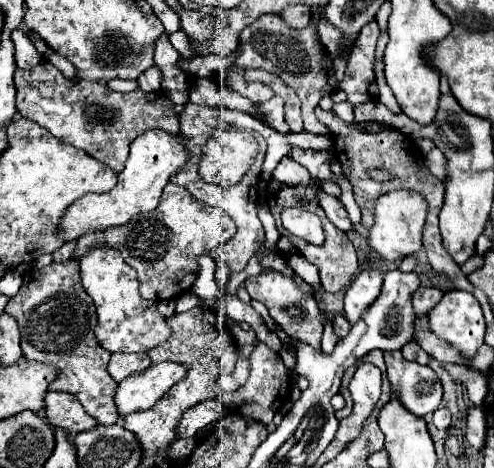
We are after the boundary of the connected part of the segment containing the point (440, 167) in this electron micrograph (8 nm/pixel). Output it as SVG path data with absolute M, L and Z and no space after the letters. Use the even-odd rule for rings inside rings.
M431 149L427 155L425 155L425 165L431 169L431 173L435 177L439 177L441 181L447 179L447 171L445 171L445 155L441 149Z

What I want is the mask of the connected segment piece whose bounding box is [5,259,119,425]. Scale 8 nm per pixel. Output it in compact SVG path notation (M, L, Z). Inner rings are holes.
M75 259L51 263L43 269L33 269L23 277L23 285L5 307L19 323L21 351L27 359L51 363L59 369L59 379L51 383L51 391L65 391L79 399L85 413L97 419L99 425L113 425L119 419L113 401L117 383L107 373L111 353L103 349L93 333L97 325L95 305L81 289L79 263Z

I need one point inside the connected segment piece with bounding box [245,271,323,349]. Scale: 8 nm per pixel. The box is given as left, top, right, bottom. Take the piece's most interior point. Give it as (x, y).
(297, 313)

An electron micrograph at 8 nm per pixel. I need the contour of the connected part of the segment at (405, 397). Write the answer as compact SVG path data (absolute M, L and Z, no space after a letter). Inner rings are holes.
M385 351L385 363L393 393L411 413L427 417L439 407L443 387L431 367L405 361L401 351Z

